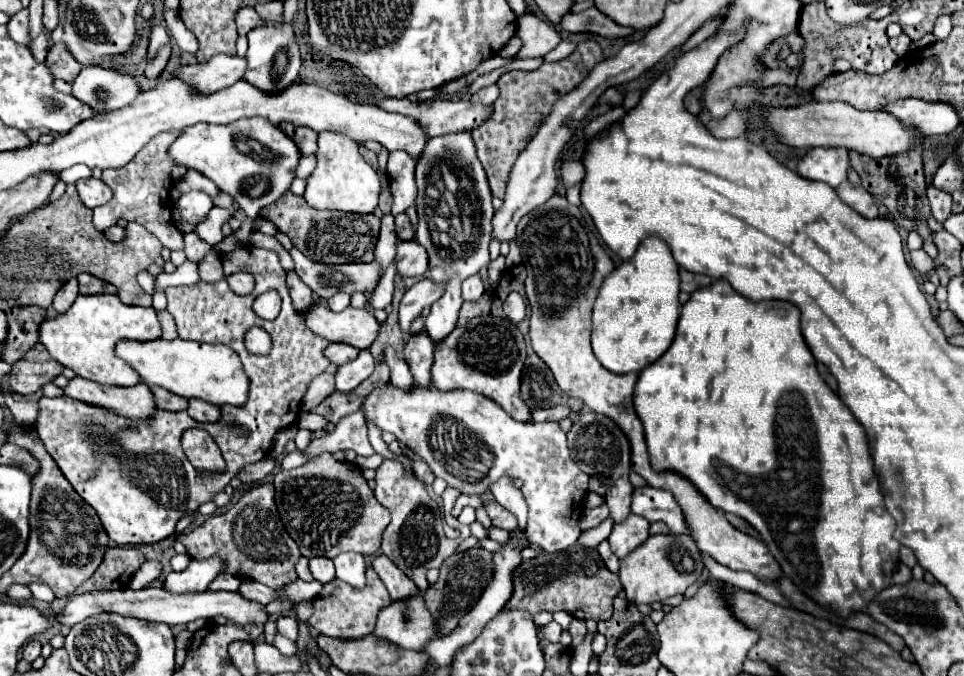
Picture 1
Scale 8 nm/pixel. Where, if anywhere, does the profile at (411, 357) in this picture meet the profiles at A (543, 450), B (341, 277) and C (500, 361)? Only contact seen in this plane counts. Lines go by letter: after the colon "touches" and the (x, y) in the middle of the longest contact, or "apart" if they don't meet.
A: touches (423, 386)
B: apart
C: touches (431, 365)

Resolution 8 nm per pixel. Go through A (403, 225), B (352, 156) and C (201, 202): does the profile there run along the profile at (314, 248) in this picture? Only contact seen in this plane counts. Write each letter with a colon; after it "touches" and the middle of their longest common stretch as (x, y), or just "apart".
A: apart
B: touches (333, 209)
C: apart

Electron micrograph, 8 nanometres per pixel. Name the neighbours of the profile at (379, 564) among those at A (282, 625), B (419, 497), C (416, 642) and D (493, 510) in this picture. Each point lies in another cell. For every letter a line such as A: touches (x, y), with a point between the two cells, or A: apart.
A: apart
B: touches (401, 570)
C: touches (405, 597)
D: apart

